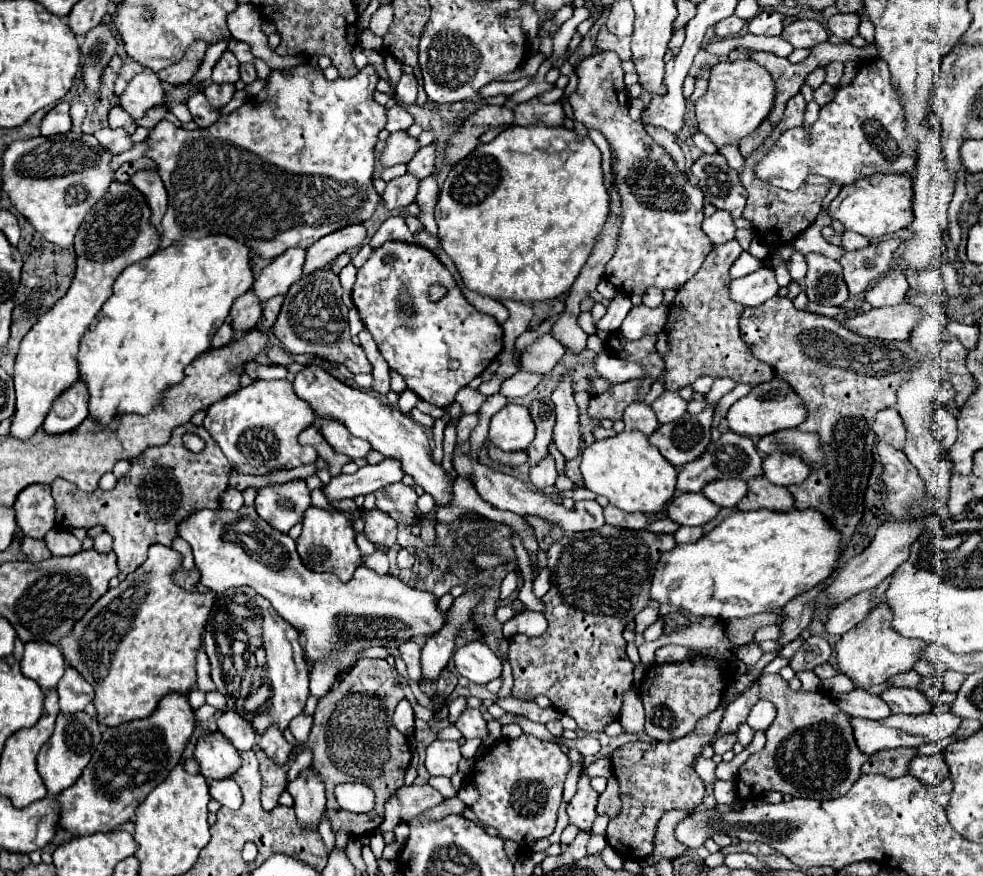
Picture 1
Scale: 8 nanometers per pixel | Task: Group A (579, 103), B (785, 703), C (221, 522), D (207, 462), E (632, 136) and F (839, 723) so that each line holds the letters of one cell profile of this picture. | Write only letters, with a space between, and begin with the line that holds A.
A E
B F
C
D

